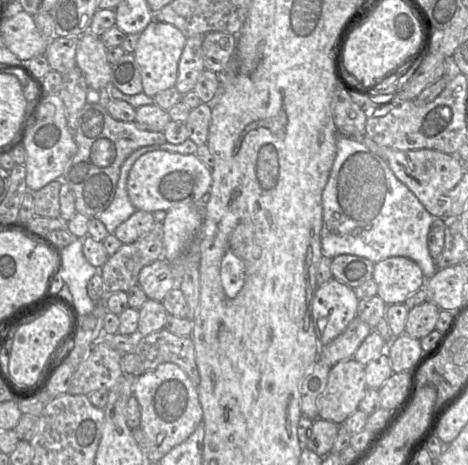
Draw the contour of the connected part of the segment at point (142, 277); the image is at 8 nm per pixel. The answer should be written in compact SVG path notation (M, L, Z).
M160 258L144 266L139 273L138 285L149 299L162 302L166 294L176 286L170 263Z

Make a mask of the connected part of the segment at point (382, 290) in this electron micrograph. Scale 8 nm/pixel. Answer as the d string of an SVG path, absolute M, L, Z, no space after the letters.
M399 256L389 257L375 263L372 278L378 286L377 295L387 305L404 303L408 296L424 287L426 279L415 261Z

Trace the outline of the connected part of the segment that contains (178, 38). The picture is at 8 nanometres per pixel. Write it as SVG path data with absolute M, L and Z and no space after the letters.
M155 19L140 34L133 54L139 66L144 94L153 98L161 91L175 87L178 64L186 42L187 38L175 26Z

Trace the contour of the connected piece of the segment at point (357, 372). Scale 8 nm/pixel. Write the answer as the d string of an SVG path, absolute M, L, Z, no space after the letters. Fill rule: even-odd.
M354 358L331 367L326 388L319 399L319 418L343 424L359 409L366 393L365 365Z

